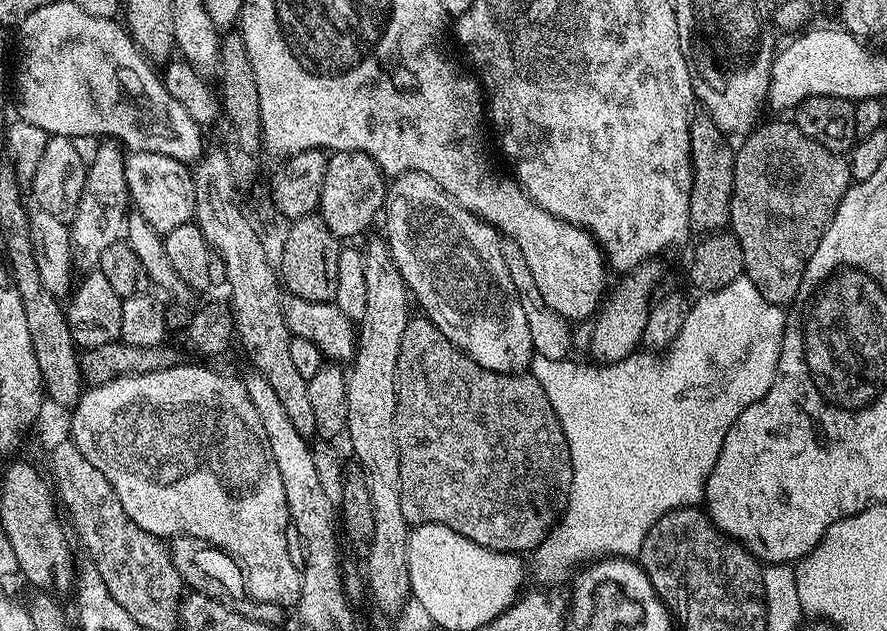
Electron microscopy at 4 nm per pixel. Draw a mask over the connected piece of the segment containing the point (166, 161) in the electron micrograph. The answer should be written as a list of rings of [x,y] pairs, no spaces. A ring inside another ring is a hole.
[[[132,152],[124,161],[126,186],[131,207],[158,233],[166,233],[183,224],[193,223],[196,215],[196,187],[193,169],[181,160],[166,158],[166,154]]]

